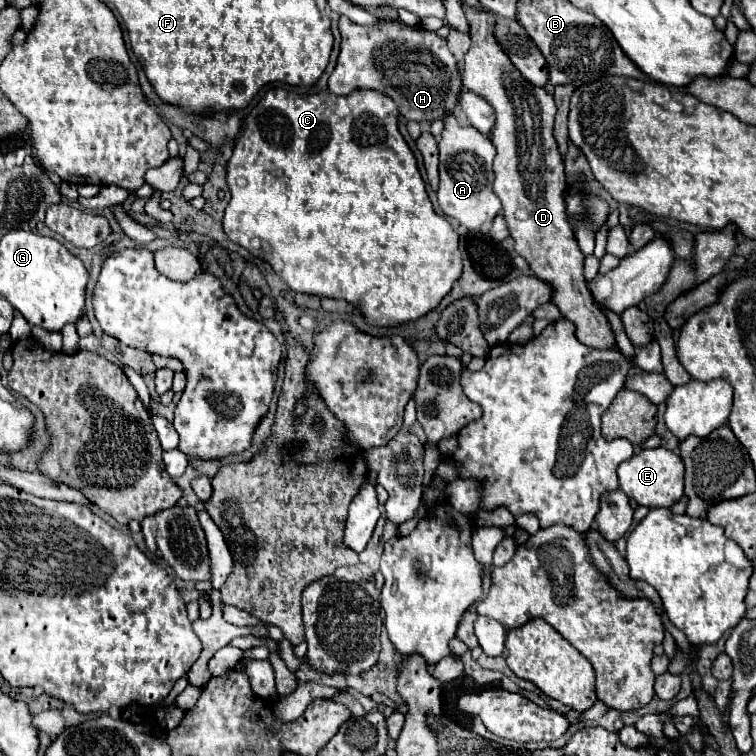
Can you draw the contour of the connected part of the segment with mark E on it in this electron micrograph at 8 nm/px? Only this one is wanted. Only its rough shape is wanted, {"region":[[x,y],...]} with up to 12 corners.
{"region":[[662,446],[618,466],[620,490],[640,506],[670,508],[684,464]]}

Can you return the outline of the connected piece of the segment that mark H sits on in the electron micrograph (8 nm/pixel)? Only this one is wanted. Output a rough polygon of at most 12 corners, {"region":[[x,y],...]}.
{"region":[[400,18],[338,22],[334,94],[370,88],[400,116],[458,106],[446,40]]}

